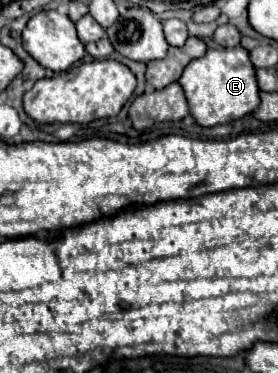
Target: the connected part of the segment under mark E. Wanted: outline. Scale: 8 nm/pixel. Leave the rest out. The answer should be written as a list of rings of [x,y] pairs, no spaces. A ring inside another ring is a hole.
[[[242,46],[238,48],[216,48],[216,50],[208,50],[202,58],[192,60],[178,84],[182,86],[188,106],[190,106],[190,114],[194,116],[196,124],[200,126],[216,126],[216,124],[228,124],[230,120],[238,120],[250,112],[254,112],[260,104],[260,88],[256,82],[256,70],[250,62],[250,54],[248,50],[244,50]]]

